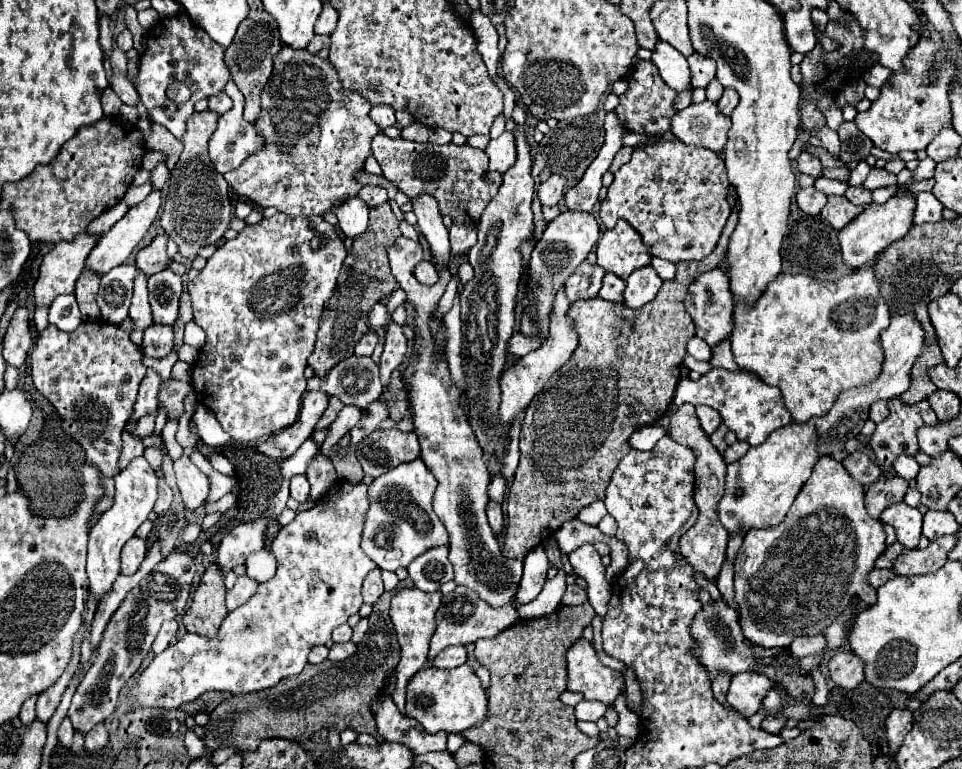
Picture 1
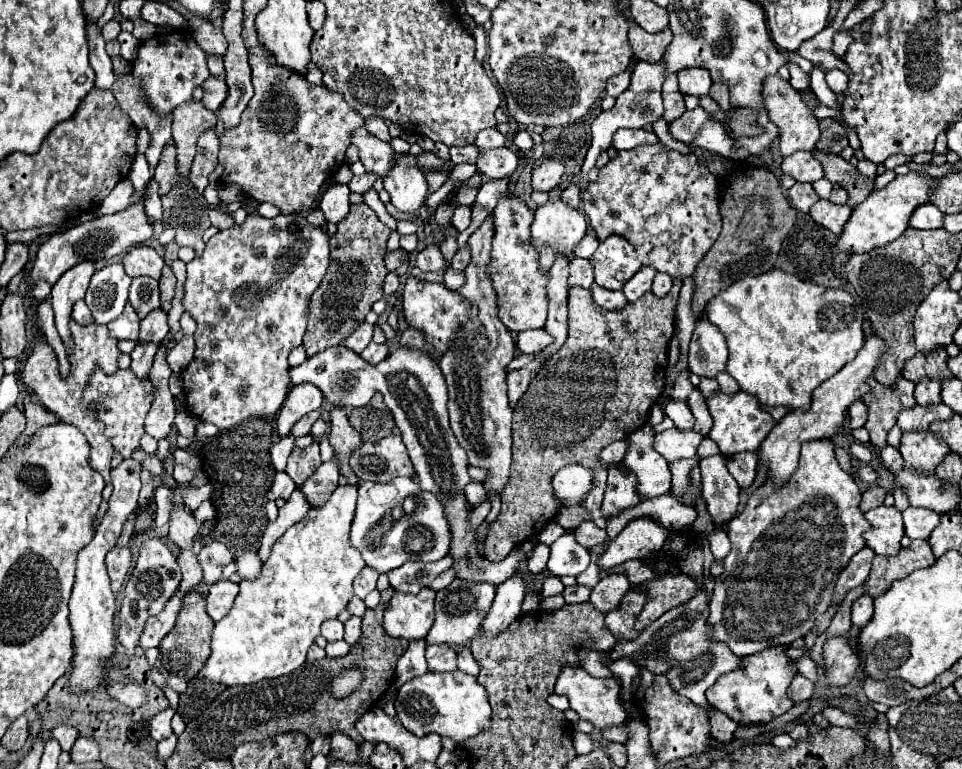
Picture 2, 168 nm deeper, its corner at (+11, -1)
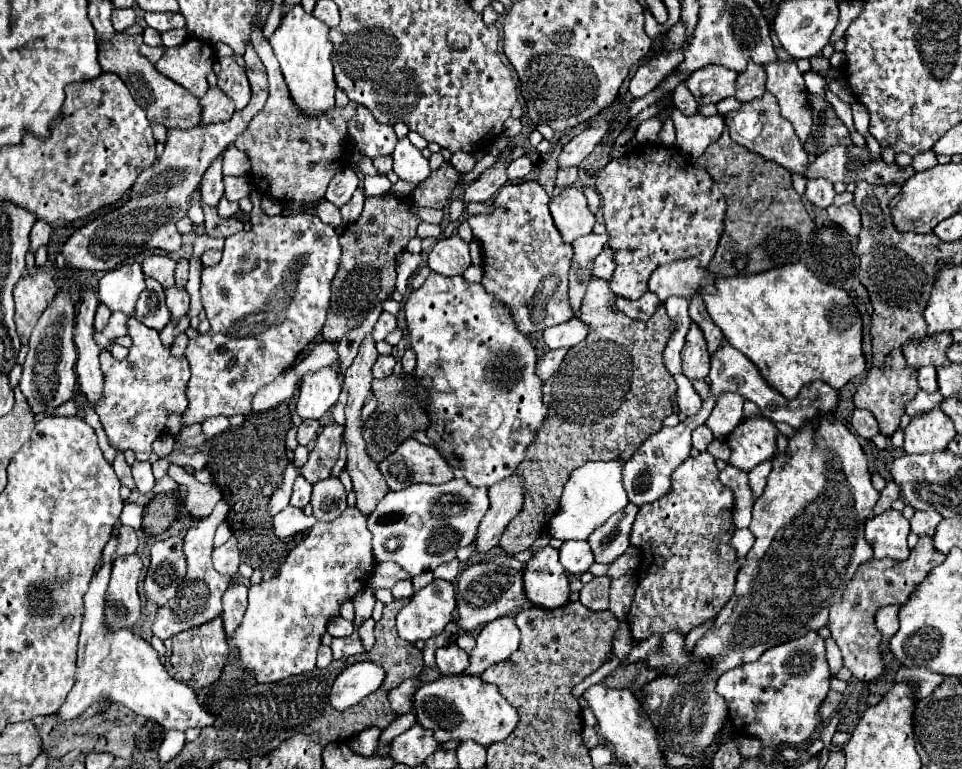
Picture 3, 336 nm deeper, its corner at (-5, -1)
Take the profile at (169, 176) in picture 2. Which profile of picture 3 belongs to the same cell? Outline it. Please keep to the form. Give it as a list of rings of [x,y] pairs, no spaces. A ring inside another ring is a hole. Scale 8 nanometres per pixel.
[[[198,192],[196,198],[198,198],[198,202],[200,202],[202,210],[204,210],[204,216],[206,216],[206,220],[204,220],[204,232],[208,236],[222,236],[222,238],[226,238],[226,236],[232,236],[232,234],[236,234],[236,232],[242,230],[242,222],[240,220],[236,220],[236,218],[220,218],[218,210],[212,208],[212,206],[204,206],[204,202],[202,202],[200,196],[202,194]]]

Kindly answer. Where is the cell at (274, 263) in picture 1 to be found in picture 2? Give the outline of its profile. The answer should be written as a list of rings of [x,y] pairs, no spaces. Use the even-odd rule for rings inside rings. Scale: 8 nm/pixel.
[[[248,214],[246,220],[242,224],[236,224],[228,230],[220,230],[216,236],[212,236],[206,244],[206,250],[200,258],[194,258],[192,262],[188,262],[188,278],[184,284],[184,306],[186,310],[194,316],[198,328],[194,332],[194,340],[196,340],[196,352],[194,352],[194,360],[186,366],[186,370],[182,372],[182,388],[186,394],[186,404],[188,410],[198,418],[198,420],[206,420],[212,422],[216,426],[220,426],[222,430],[228,430],[248,418],[254,416],[272,416],[280,410],[282,402],[288,396],[288,354],[292,348],[302,344],[304,332],[306,332],[306,320],[308,320],[308,304],[310,304],[310,296],[312,292],[318,288],[320,280],[324,278],[326,270],[328,270],[328,262],[330,262],[330,248],[328,248],[328,234],[306,222],[306,218],[302,214],[280,214],[276,218],[262,218],[258,214]]]

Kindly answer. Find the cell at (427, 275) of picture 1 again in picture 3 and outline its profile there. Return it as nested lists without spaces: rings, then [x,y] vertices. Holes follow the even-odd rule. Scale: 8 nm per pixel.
[[[430,272],[426,282],[406,300],[406,322],[410,332],[410,346],[416,350],[418,358],[414,370],[416,378],[422,378],[422,384],[432,390],[428,408],[430,418],[444,422],[444,438],[456,446],[454,452],[462,460],[460,474],[472,486],[486,488],[514,474],[526,456],[528,444],[534,440],[536,430],[546,418],[548,408],[542,404],[542,380],[534,374],[536,350],[528,338],[516,330],[508,309],[494,302],[482,284],[468,284],[462,276],[448,278]]]

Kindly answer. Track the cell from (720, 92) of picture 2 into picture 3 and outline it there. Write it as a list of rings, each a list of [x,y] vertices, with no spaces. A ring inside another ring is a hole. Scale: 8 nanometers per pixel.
[[[750,62],[746,72],[744,74],[738,74],[738,80],[736,80],[736,100],[738,102],[750,102],[750,100],[756,100],[760,96],[764,96],[766,88],[766,72],[762,66]]]

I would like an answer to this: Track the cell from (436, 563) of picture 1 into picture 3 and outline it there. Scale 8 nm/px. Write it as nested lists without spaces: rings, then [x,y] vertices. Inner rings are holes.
[[[406,578],[404,582],[396,582],[396,586],[392,588],[392,594],[396,600],[400,598],[410,598],[414,594],[414,584],[412,584],[412,578]]]

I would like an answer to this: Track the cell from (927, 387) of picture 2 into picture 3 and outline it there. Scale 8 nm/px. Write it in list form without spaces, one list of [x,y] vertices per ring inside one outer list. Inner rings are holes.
[[[922,366],[918,370],[918,386],[926,392],[936,392],[938,382],[936,382],[936,368],[934,366]]]

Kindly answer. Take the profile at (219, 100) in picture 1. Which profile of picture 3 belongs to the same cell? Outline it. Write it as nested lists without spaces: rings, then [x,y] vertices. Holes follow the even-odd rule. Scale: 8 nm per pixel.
[[[218,58],[214,64],[214,72],[218,76],[218,88],[228,94],[238,110],[244,108],[250,100],[250,84],[244,68],[238,66],[234,58]]]

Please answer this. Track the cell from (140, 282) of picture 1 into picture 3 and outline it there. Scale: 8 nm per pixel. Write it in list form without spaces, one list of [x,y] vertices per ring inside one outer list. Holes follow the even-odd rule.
[[[134,316],[128,318],[128,330],[134,344],[126,360],[116,360],[108,350],[100,353],[104,396],[94,404],[94,410],[116,450],[134,450],[136,460],[148,460],[152,454],[152,442],[164,434],[168,414],[184,412],[188,406],[184,390],[190,378],[190,364],[186,358],[172,358],[162,346],[158,332],[150,330]]]

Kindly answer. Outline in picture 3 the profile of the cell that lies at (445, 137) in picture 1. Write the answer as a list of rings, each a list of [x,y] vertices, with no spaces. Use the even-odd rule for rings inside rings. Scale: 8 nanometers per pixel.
[[[454,152],[452,158],[450,158],[450,164],[460,172],[460,174],[466,174],[474,168],[476,160],[472,154],[466,154],[466,152]]]

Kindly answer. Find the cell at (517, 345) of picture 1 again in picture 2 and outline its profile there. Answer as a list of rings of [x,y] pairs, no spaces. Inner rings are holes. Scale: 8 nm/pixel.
[[[526,330],[518,334],[518,348],[524,354],[536,354],[538,350],[544,350],[548,344],[552,344],[554,338],[544,330]]]

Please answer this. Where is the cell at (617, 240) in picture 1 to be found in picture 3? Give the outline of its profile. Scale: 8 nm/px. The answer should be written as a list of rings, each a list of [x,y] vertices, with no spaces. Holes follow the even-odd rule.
[[[616,250],[614,264],[616,270],[610,280],[610,290],[622,298],[640,298],[648,290],[648,278],[656,264],[640,250]]]

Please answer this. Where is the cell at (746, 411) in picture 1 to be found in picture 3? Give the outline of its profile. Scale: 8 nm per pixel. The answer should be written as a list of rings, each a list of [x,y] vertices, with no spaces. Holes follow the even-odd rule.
[[[750,416],[742,420],[726,438],[730,448],[730,462],[740,470],[752,470],[756,464],[770,460],[776,450],[778,428],[764,416]]]

